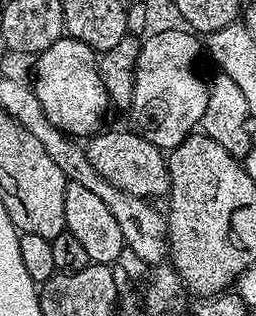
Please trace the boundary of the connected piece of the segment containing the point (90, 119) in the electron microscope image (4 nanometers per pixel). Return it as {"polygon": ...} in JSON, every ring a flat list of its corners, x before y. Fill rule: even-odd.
{"polygon":[[68,36,55,40,51,48,36,55,37,75,31,78,35,96,39,96,39,104,43,104,43,112,47,112,47,120,55,124,64,134,78,140,88,139,102,129,101,121,105,113,110,113,111,103,107,88,103,88,103,80,97,71,98,51,87,44]]}

